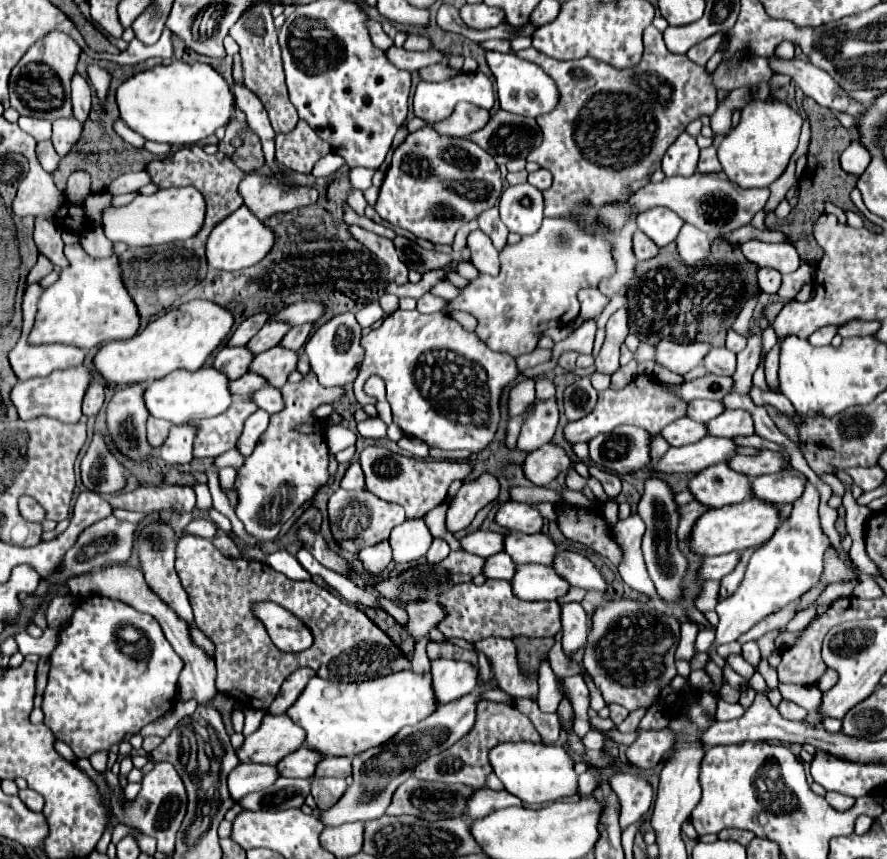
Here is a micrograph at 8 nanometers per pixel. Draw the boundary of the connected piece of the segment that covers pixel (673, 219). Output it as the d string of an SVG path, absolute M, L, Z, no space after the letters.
M657 206L651 210L645 210L637 216L637 226L641 232L645 232L657 246L671 244L679 230L683 228L683 218L679 218L673 210Z

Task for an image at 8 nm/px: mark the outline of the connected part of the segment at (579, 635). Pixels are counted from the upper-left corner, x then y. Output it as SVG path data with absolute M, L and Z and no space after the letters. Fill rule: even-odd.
M569 602L561 606L563 622L563 650L567 656L573 656L577 648L587 642L587 614L581 604Z

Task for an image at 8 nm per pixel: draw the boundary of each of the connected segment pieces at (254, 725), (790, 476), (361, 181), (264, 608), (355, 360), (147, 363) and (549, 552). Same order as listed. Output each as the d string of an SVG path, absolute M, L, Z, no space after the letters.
M245 708L243 712L245 712L245 728L243 728L243 734L249 736L249 734L253 734L253 732L259 728L261 718L263 718L265 712L261 712L261 710L251 710L251 708Z
M791 468L779 474L757 476L753 480L753 492L755 498L763 498L775 504L787 504L787 502L795 502L803 494L805 484L807 484L807 476Z
M356 167L350 169L349 178L354 188L361 191L367 190L372 186L372 177L375 170L367 169L363 167Z
M269 600L255 602L253 614L265 624L269 638L281 652L303 652L313 644L307 624L283 606Z
M339 314L331 318L327 324L323 324L315 334L307 340L305 352L311 362L311 370L317 374L319 384L323 386L339 386L345 388L347 384L355 382L359 374L359 364L365 356L363 346L361 346L361 326L355 320L355 314Z
M191 300L173 308L163 318L149 322L147 328L131 340L105 344L95 356L95 368L115 384L155 382L177 368L199 370L205 360L229 338L233 322L233 314L227 308L207 300Z
M511 532L507 534L507 554L511 554L511 558L515 558L517 564L535 562L535 564L551 566L555 556L559 554L559 546L545 532L537 532L537 534Z

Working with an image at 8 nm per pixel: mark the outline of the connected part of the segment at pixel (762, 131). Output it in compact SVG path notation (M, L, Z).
M753 100L741 110L741 122L727 134L717 152L723 172L731 182L743 188L767 188L787 168L801 134L803 118L785 102Z

